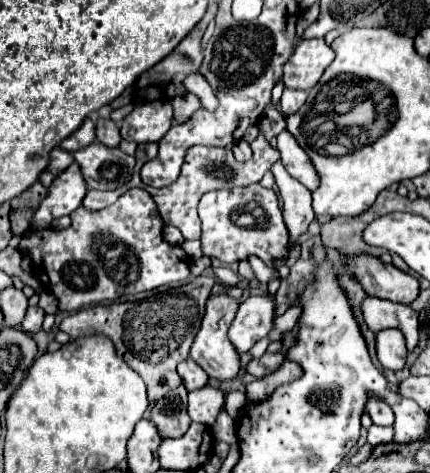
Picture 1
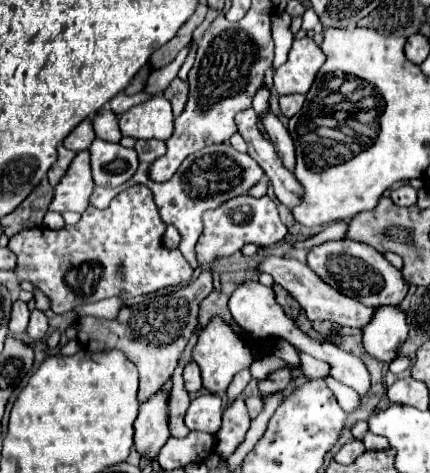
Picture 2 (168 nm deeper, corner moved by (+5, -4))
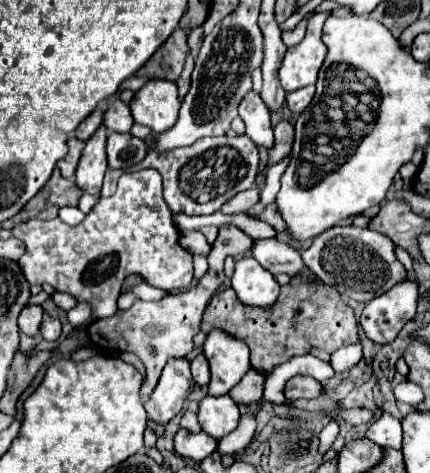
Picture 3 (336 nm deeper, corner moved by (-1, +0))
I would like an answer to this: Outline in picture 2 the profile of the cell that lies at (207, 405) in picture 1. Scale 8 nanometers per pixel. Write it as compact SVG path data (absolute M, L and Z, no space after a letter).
M204 394L192 400L186 418L186 426L190 430L216 434L222 426L222 400L216 394Z

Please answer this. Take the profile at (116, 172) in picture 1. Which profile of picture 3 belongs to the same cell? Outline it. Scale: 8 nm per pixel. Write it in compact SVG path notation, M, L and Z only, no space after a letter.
M110 132L106 142L106 154L108 154L108 168L128 170L144 160L146 146L144 140L134 138L130 134Z

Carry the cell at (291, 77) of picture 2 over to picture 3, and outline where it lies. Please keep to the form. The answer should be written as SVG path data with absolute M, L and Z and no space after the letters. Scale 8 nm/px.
M314 14L308 20L306 36L294 48L288 48L280 68L280 82L286 92L316 84L318 70L326 58L326 44L322 42L322 24L326 14Z

